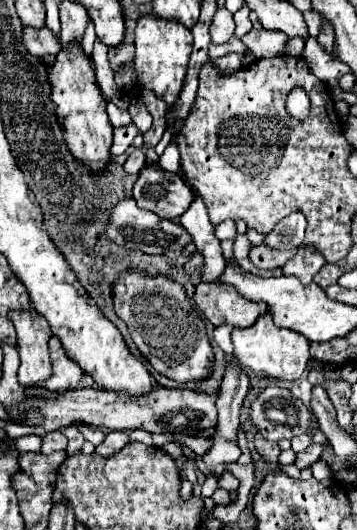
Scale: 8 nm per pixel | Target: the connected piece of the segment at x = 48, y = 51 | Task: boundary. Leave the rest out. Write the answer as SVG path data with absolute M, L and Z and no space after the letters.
M24 27L24 33L22 33L22 41L26 45L26 49L40 57L40 59L46 59L48 61L54 61L56 55L62 51L62 43L60 39L48 29L30 29L30 27Z

